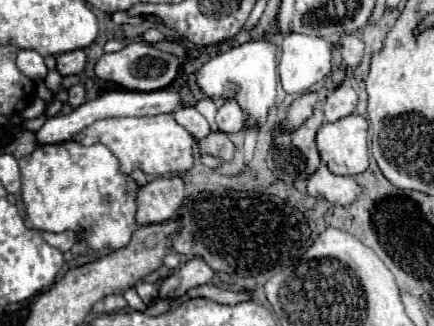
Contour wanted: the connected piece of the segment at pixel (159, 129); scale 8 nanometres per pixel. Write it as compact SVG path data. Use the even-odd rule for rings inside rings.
M157 114L157 116L141 116L141 118L103 118L87 126L73 138L75 142L89 146L89 144L105 144L121 162L121 170L131 174L133 170L143 170L151 176L165 176L165 174L183 174L185 170L193 168L193 136L175 122L171 114Z

